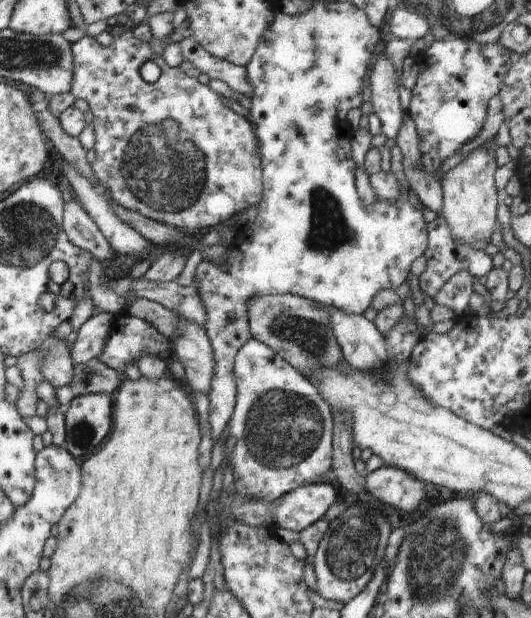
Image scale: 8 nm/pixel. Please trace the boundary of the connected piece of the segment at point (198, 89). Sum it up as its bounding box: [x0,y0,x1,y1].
[70,30,263,232]

